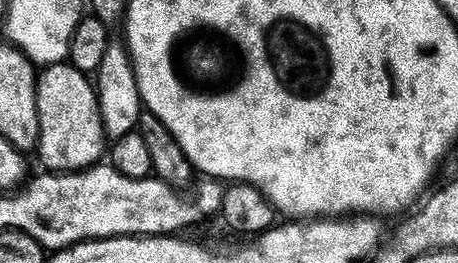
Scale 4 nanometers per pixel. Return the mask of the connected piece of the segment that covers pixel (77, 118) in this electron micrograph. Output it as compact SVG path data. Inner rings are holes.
M69 62L47 67L37 76L38 96L38 146L37 154L42 154L42 163L47 172L65 173L85 171L95 166L103 158L102 139L104 132L99 118L98 97L95 84L77 67Z

